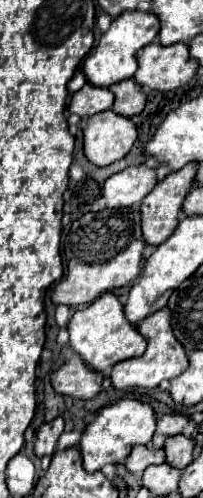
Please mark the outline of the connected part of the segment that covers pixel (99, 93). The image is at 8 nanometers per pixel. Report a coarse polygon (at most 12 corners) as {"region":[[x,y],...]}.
{"region":[[84,84],[68,112],[80,118],[110,110],[108,88]]}

